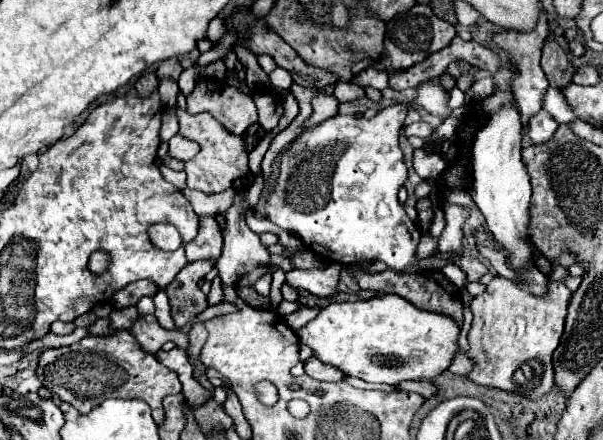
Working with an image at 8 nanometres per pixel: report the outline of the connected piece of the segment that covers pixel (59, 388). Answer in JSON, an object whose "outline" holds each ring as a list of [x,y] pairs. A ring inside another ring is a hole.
{"outline":[[[121,330],[109,338],[87,336],[71,346],[43,350],[39,356],[37,376],[45,388],[55,392],[61,400],[69,402],[81,414],[91,412],[105,398],[141,398],[151,406],[153,420],[163,420],[163,398],[181,392],[181,382],[173,370],[163,366],[155,354],[149,354],[127,330]],[[115,366],[123,368],[125,378],[115,386]]]}

